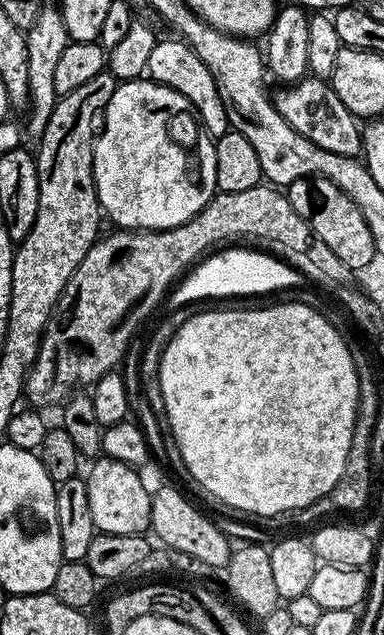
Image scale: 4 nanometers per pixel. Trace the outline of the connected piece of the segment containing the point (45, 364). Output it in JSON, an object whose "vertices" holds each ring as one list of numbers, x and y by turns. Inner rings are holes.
{"vertices":[[260,182,249,190,216,191,214,195,196,216,181,226,111,230,115,232,95,241,73,278,69,278,47,320,35,365,27,372,25,400,31,403,28,405,58,405,66,401,73,390,93,386,106,372,116,371,120,367,119,359,126,354,143,319,165,300,176,281,222,240,231,240,234,236,268,240,284,248,292,261,299,260,295,261,297,267,308,281,320,280,334,286,352,283,353,270,315,236,305,218,293,210,286,191]]}

